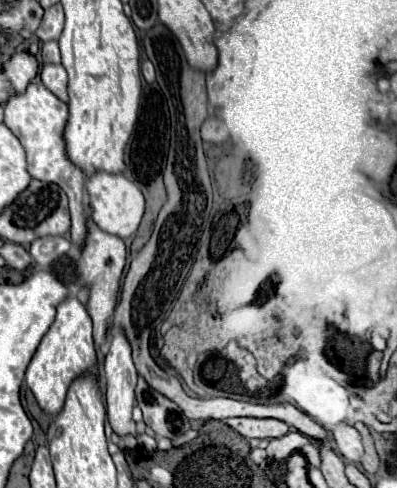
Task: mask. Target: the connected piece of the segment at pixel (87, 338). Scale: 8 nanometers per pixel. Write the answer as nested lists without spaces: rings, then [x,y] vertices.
[[[65,299],[57,307],[57,317],[45,337],[41,339],[41,345],[37,347],[27,373],[25,383],[33,391],[37,403],[45,413],[57,415],[63,409],[65,393],[71,385],[71,381],[87,371],[97,371],[97,357],[95,357],[95,343],[93,343],[93,323],[85,309],[85,305],[77,299]]]

